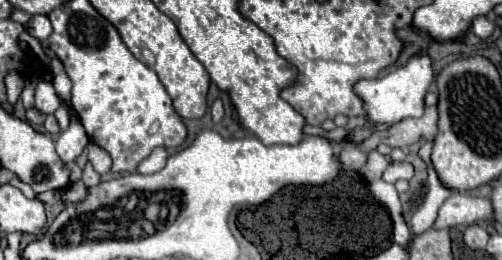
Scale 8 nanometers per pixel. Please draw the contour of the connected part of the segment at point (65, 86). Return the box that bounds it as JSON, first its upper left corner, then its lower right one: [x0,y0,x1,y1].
[45,48,71,100]

